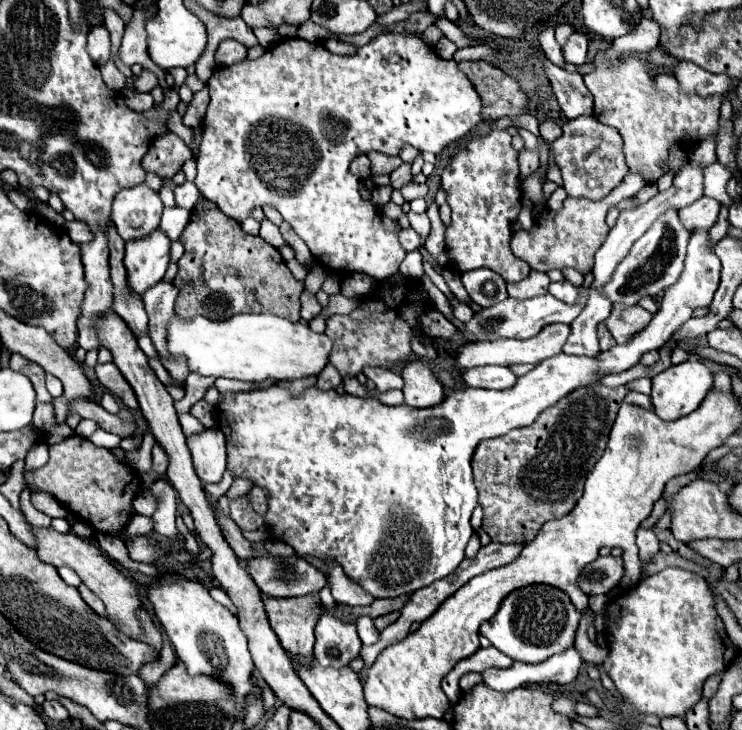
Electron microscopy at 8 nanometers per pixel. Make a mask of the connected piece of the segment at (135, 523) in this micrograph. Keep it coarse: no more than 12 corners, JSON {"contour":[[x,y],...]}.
{"contour":[[135,515],[119,538],[126,541],[153,531],[152,519]]}

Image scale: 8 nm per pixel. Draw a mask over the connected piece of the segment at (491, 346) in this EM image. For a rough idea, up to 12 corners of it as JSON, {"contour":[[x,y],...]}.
{"contour":[[568,324],[528,340],[464,344],[456,366],[540,364],[560,354]]}

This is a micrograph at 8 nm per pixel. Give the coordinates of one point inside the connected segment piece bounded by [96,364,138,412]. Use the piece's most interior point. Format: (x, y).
(110, 377)

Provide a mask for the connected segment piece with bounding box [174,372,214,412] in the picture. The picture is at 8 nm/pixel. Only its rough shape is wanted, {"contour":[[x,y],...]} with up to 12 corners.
{"contour":[[192,372],[186,379],[185,396],[174,404],[188,412],[214,384],[210,376]]}

